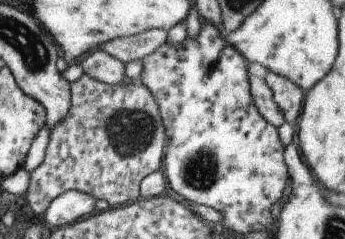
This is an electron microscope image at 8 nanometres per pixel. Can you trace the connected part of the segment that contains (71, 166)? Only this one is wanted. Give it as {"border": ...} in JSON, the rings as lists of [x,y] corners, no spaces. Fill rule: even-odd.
{"border":[[[84,72],[70,83],[69,116],[50,130],[45,147],[44,162],[30,173],[30,188],[24,198],[34,214],[49,214],[52,201],[68,191],[88,193],[98,200],[106,200],[110,207],[121,207],[136,202],[141,195],[142,181],[153,172],[164,168],[164,148],[167,130],[153,92],[141,81],[127,80],[111,85]]]}

